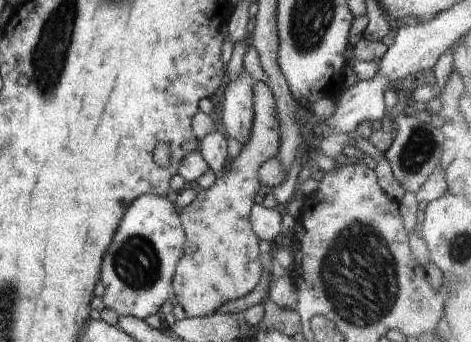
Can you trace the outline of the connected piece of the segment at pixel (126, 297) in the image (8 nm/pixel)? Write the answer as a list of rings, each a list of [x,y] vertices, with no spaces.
[[[141,195],[123,215],[101,267],[101,281],[106,290],[102,301],[119,316],[145,320],[160,314],[160,307],[172,296],[172,278],[186,241],[174,207],[166,196]]]

